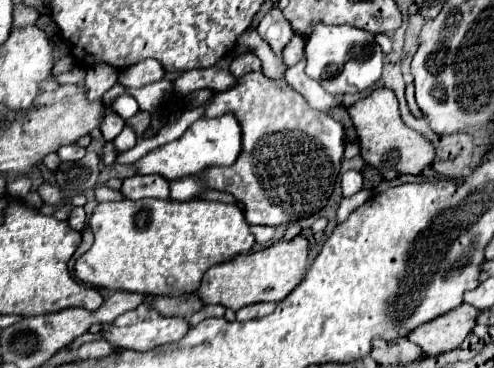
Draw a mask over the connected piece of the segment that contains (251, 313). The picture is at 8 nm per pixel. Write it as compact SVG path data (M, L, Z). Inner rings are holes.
M257 302L257 304L249 304L243 306L241 310L237 310L237 320L255 320L255 318L263 318L267 314L271 314L275 310L275 302Z

